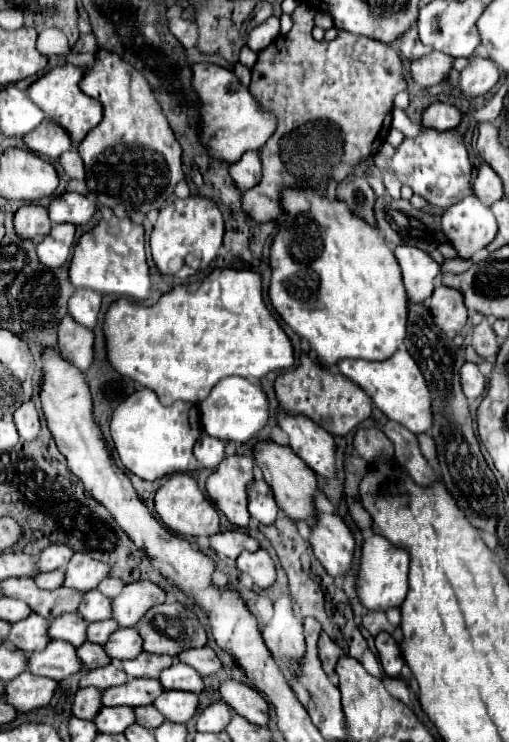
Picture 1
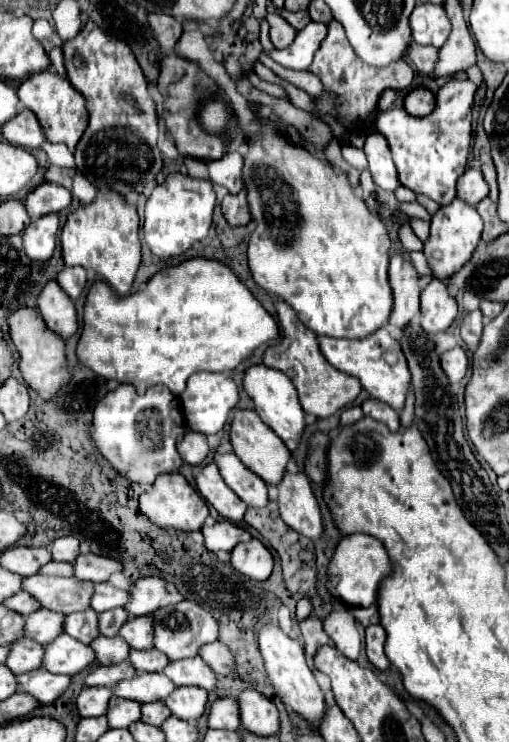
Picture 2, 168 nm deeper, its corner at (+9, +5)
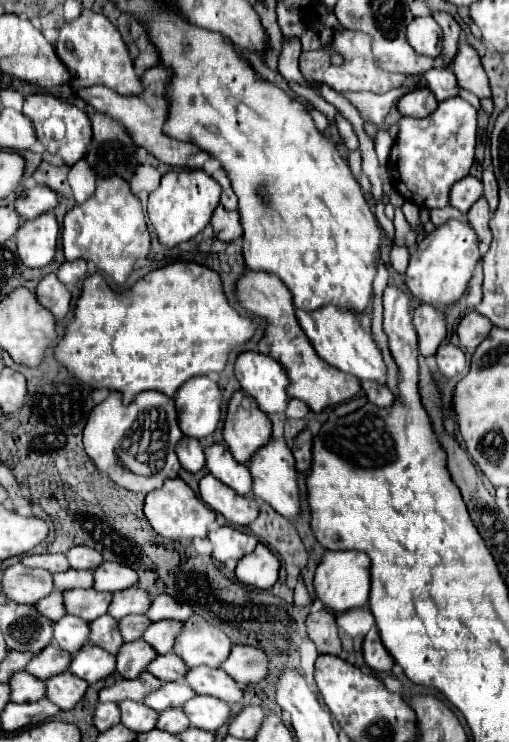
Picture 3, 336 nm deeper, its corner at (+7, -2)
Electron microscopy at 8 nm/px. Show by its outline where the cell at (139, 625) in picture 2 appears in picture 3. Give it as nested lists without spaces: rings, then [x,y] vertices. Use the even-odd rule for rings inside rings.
[[[159,620],[151,622],[147,632],[143,632],[143,640],[157,652],[157,654],[167,654],[173,648],[175,634],[181,630],[181,624],[175,620]]]

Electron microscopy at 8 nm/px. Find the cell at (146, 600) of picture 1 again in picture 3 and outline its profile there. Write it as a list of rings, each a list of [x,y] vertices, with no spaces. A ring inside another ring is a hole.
[[[167,594],[155,596],[153,602],[151,602],[151,608],[145,612],[145,616],[147,616],[149,620],[153,620],[153,622],[157,622],[157,620],[167,620],[167,618],[183,622],[183,620],[187,620],[191,614],[193,614],[193,610],[191,610],[189,604],[181,604],[181,602],[177,602],[175,598],[171,598],[171,596],[167,596]]]

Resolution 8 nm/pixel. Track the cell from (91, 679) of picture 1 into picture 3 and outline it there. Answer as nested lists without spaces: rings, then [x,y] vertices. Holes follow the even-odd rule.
[[[147,670],[141,672],[135,680],[121,680],[121,682],[115,682],[111,686],[105,686],[101,688],[99,692],[99,700],[101,702],[123,702],[123,700],[135,700],[135,702],[143,702],[143,698],[151,692],[151,690],[157,690],[161,686],[161,682],[149,674]]]

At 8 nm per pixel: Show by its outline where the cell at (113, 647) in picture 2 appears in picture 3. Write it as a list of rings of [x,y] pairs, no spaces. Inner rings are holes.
[[[135,640],[135,642],[127,642],[119,648],[119,652],[115,654],[117,666],[115,670],[123,676],[123,678],[135,678],[139,676],[139,672],[143,672],[147,668],[147,664],[155,658],[155,650],[151,650],[151,646],[147,646],[143,640]]]

